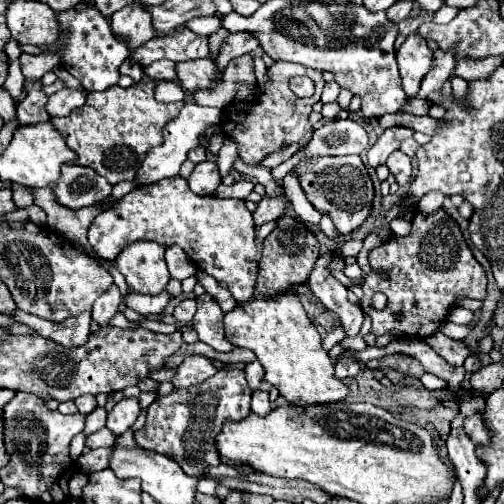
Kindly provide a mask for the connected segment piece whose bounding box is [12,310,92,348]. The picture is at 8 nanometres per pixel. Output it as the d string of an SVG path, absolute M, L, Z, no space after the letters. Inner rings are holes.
M16 310L12 314L12 318L16 322L20 322L20 324L26 324L26 326L34 328L40 336L50 338L50 340L56 340L64 348L76 348L76 346L82 346L88 340L92 314L90 312L84 312L80 316L70 316L68 320L62 320L60 324L48 322L48 320L40 320L38 316L26 314L22 310Z

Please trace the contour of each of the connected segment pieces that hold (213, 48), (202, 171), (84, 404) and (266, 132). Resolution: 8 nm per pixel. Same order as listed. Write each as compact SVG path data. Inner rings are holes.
M221 29L218 32L212 33L208 36L208 48L210 48L210 58L216 56L218 48L222 45L222 42L230 35L226 29Z
M200 162L200 164L196 164L194 172L188 176L188 186L198 196L212 196L220 182L222 180L218 176L218 166L214 162Z
M86 394L86 396L78 396L76 400L76 406L78 406L78 410L80 410L80 414L90 414L94 408L96 408L96 398L92 396L92 394Z
M274 62L268 70L268 84L264 88L256 88L256 104L252 104L252 108L248 112L240 112L234 102L228 104L226 108L222 108L222 120L220 126L224 130L224 134L236 142L238 146L238 156L244 160L244 163L250 166L259 165L262 158L277 149L292 146L294 140L306 142L312 134L312 124L308 120L312 106L320 100L322 88L324 88L324 80L322 80L322 72L320 70L312 70L294 62ZM290 76L308 76L314 82L314 94L310 98L298 98L294 96L294 92L288 88L288 78ZM298 126L310 126L306 128L306 132L298 130Z

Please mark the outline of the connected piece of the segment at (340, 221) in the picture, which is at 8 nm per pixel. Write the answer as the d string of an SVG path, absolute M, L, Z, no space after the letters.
M316 156L302 160L294 168L308 202L320 214L328 214L338 232L348 234L368 218L372 210L374 190L360 156Z

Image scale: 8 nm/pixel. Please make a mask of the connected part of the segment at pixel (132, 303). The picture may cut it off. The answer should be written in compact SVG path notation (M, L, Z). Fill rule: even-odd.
M136 292L126 296L126 306L136 310L142 316L150 316L150 314L160 314L164 312L164 308L168 306L168 302L172 300L172 296L168 296L168 292L160 292L160 296L140 296Z

